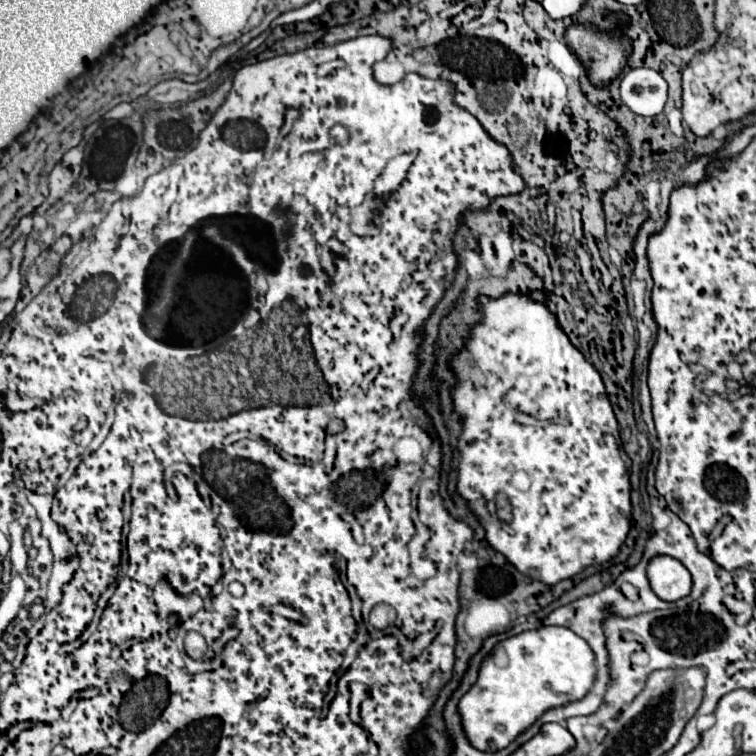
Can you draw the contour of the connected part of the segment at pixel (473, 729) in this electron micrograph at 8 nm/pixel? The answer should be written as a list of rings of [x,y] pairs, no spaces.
[[[543,626],[539,630],[521,632],[513,638],[499,642],[493,648],[493,652],[481,664],[477,682],[461,698],[459,714],[463,718],[465,734],[469,742],[481,752],[503,750],[519,734],[533,726],[547,710],[567,706],[567,702],[577,702],[579,698],[585,698],[587,690],[591,690],[591,682],[595,682],[595,654],[589,644],[573,630],[559,626]]]

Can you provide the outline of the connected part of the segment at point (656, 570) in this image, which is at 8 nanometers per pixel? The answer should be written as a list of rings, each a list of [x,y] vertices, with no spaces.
[[[657,556],[649,562],[647,576],[651,590],[665,602],[675,602],[691,592],[691,574],[689,570],[671,556]]]

